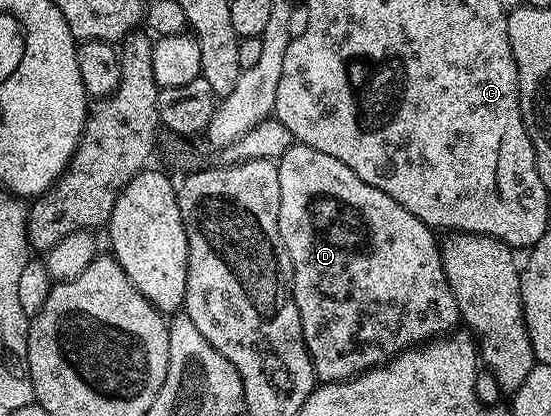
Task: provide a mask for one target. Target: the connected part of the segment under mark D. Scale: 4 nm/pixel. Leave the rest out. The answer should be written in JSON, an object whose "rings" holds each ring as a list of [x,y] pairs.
{"rings":[[[290,145],[277,161],[277,170],[279,235],[291,259],[295,307],[299,307],[303,339],[318,382],[349,381],[392,361],[404,349],[458,328],[455,295],[443,271],[441,246],[434,230],[395,203],[391,195],[363,183],[351,167],[315,151],[315,147]]]}

